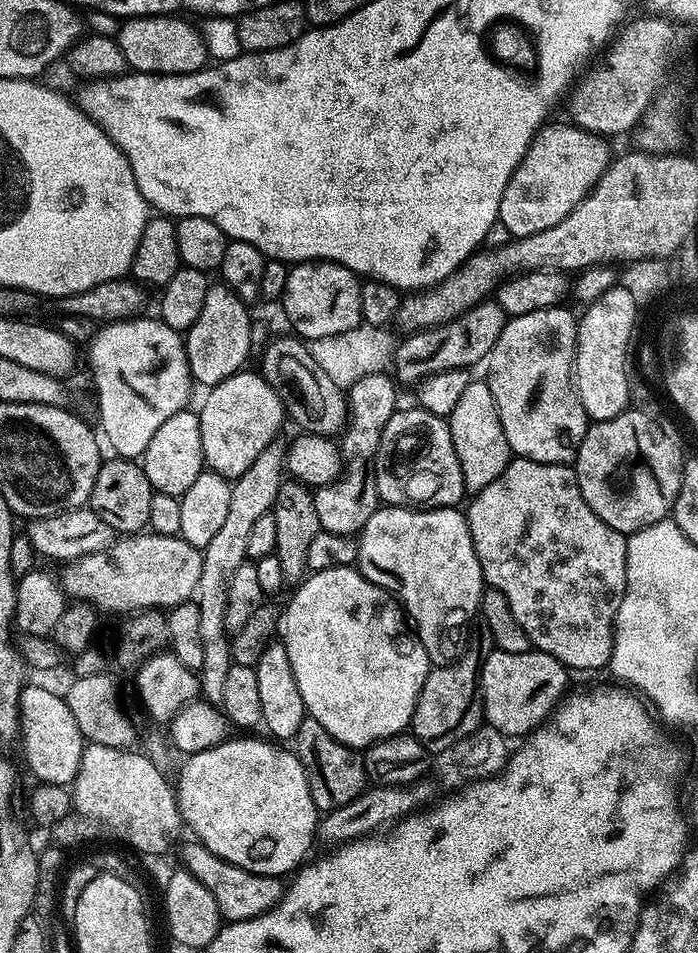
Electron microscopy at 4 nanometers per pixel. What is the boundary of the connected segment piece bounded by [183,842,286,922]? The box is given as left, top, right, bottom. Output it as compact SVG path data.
M191 842L184 848L183 867L214 894L214 902L218 902L218 910L225 921L253 920L264 916L280 904L286 893L286 884L279 876L263 876L250 870L242 870L214 854L205 844Z

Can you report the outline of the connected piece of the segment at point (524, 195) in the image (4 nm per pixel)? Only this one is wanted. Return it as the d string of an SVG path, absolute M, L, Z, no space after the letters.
M568 122L551 124L540 129L502 194L498 223L506 226L506 230L510 230L514 238L538 234L550 226L558 226L558 222L562 222L562 218L566 218L566 214L570 214L570 210L574 210L574 206L578 206L578 202L588 196L588 191L595 186L610 163L608 148L604 145L607 143L601 137L585 132L584 129Z

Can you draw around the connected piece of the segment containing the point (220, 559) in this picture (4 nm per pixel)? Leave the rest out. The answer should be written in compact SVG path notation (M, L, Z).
M274 442L254 458L254 466L246 470L246 474L235 477L231 481L232 493L230 494L230 507L226 514L222 527L219 528L218 534L214 534L214 539L202 550L202 578L198 580L194 603L198 606L198 630L202 634L202 666L198 669L200 677L200 696L207 700L208 703L215 706L223 705L224 699L222 693L226 691L226 674L230 671L232 665L232 642L230 633L226 626L226 594L230 594L230 581L234 579L234 574L238 571L238 566L242 566L248 560L246 554L246 541L250 535L250 529L254 527L254 521L262 518L262 514L272 511L276 504L276 495L280 485L285 483L286 469L284 466L285 445L280 442Z

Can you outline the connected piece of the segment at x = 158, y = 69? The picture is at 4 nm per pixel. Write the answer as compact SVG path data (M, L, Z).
M165 14L163 16L133 16L125 19L120 33L115 33L116 45L122 50L128 68L132 72L154 72L158 76L181 76L191 72L199 72L209 63L208 44L204 41L203 31L191 24L191 19L180 14Z

